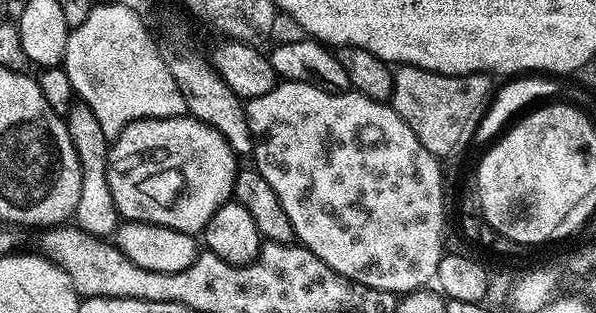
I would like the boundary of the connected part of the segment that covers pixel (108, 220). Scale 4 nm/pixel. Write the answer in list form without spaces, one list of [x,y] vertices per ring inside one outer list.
[[[74,103],[70,114],[65,114],[66,130],[72,139],[72,147],[80,159],[80,203],[76,203],[73,220],[85,233],[110,235],[120,224],[118,208],[112,199],[112,187],[108,187],[108,155],[112,144],[111,138],[104,135],[104,127],[96,120],[96,115],[81,103]]]

